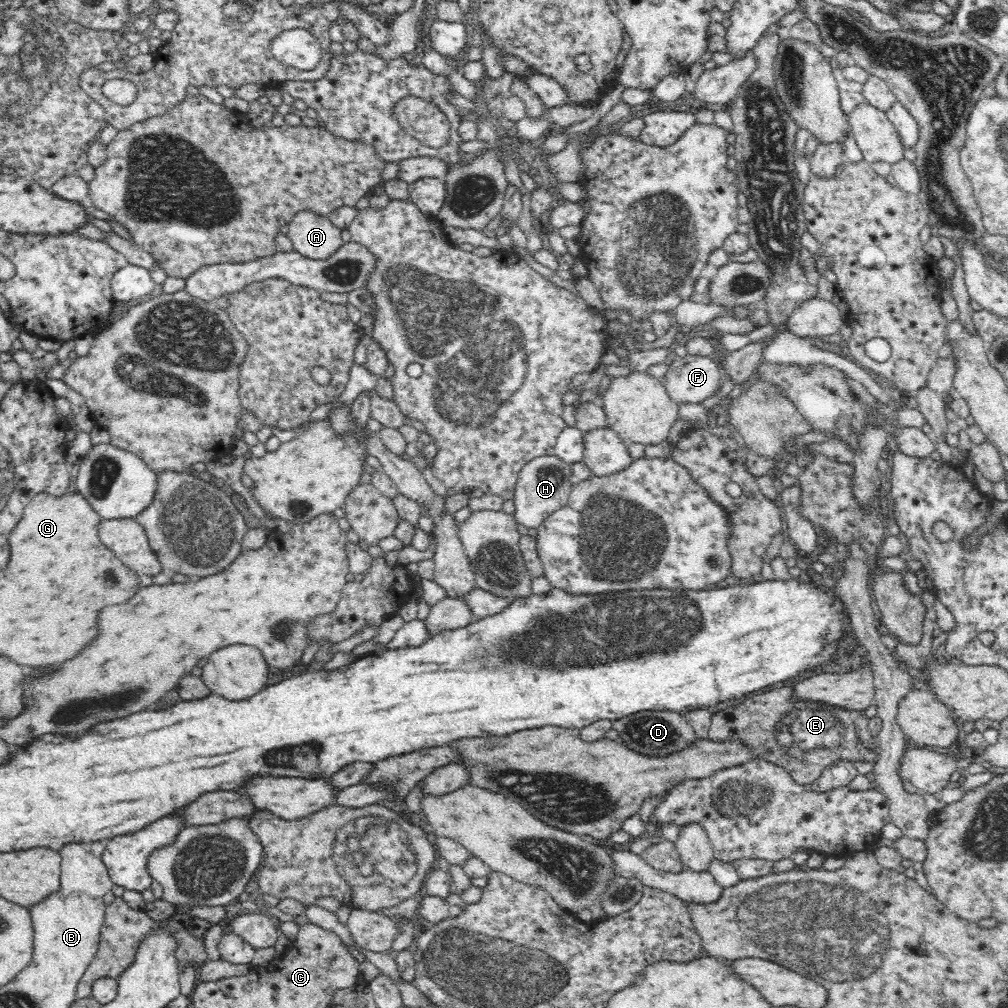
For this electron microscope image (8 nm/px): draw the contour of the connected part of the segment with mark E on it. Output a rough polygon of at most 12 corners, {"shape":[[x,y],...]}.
{"shape":[[792,688],[711,714],[737,738],[811,784],[838,760],[877,759],[855,715],[796,704]]}

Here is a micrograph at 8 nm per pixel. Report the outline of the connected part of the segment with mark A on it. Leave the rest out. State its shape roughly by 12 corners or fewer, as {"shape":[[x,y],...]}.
{"shape":[[300,210],[288,223],[294,250],[332,256],[342,229],[327,216]]}

